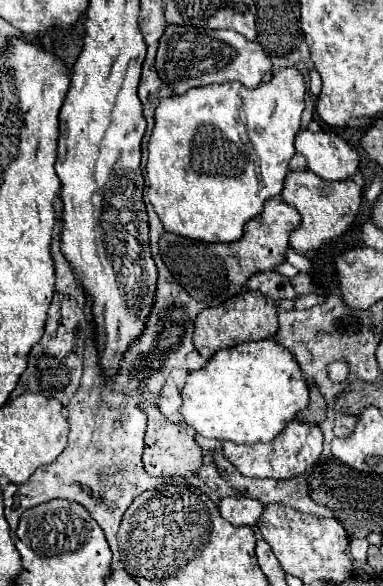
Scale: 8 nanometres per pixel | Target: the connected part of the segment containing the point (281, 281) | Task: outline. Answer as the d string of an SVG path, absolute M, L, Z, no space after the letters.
M276 270L272 272L256 272L248 278L246 282L248 290L258 290L262 292L266 298L272 300L282 300L282 298L296 298L296 292L292 288L290 278L278 274Z

